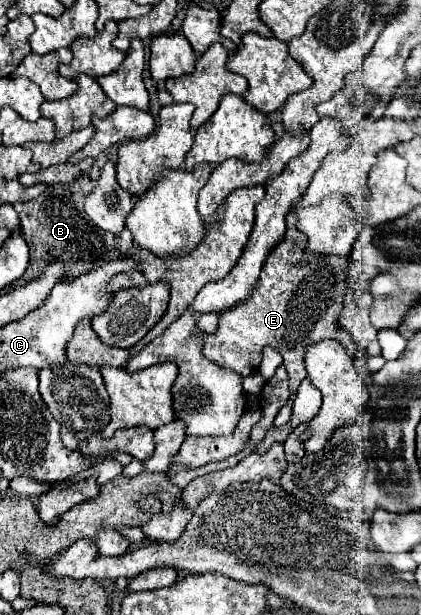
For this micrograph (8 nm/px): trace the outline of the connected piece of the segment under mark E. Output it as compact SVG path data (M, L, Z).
M287 214L287 232L283 240L267 254L263 270L259 274L257 284L247 300L241 304L227 308L219 314L219 324L213 334L203 336L203 354L219 366L235 370L239 376L249 376L257 370L261 360L263 346L273 346L281 352L285 360L285 368L289 372L289 404L281 408L275 418L275 426L285 426L291 418L291 406L297 394L301 380L307 376L303 366L305 348L313 342L321 342L325 338L335 338L349 350L349 356L355 354L357 346L353 336L339 326L339 312L343 308L345 294L345 274L349 270L347 258L337 256L313 256L311 260L303 260L303 248L307 238L295 226L297 214Z

